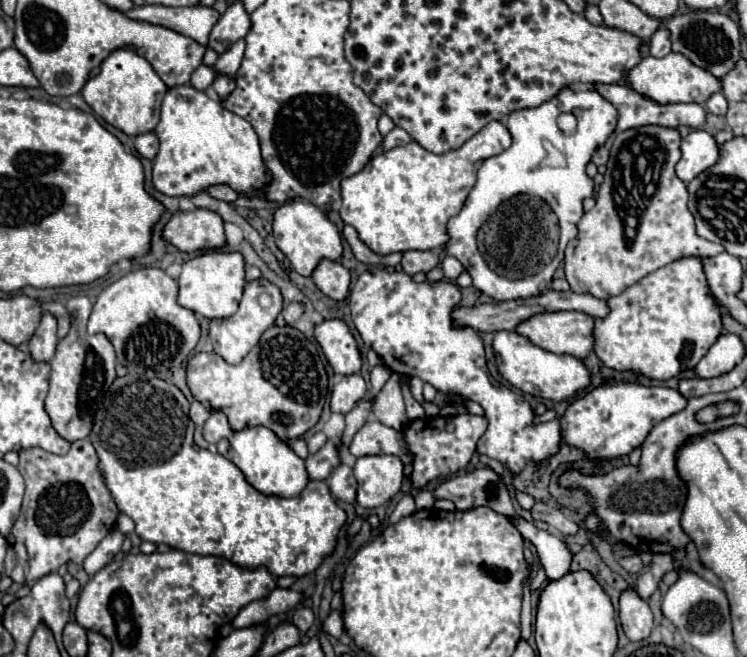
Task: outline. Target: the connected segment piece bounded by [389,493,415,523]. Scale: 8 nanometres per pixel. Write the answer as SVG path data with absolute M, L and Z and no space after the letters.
M405 493L405 495L403 495L403 499L399 501L399 505L395 507L393 515L389 517L389 523L397 523L399 519L403 519L403 517L411 515L413 511L415 511L415 501L413 501L413 495L411 495L411 493Z

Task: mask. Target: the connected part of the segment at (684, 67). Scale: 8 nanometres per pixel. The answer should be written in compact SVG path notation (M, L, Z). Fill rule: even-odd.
M669 53L661 59L645 57L635 71L631 71L627 83L639 91L641 95L647 95L649 99L655 99L657 103L699 103L703 105L713 93L721 91L721 79L709 73L707 69L701 69L693 65L683 53Z

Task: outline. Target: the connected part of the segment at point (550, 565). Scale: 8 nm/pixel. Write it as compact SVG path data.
M519 515L507 517L507 519L517 527L517 531L523 535L525 541L533 543L549 581L557 581L563 575L567 575L569 565L571 565L571 551L567 549L567 545L563 543L559 535L541 531L531 521L525 521Z

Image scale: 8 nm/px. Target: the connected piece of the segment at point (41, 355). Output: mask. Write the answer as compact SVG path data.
M45 313L35 335L29 341L29 353L33 361L49 361L57 347L57 321L51 313Z

